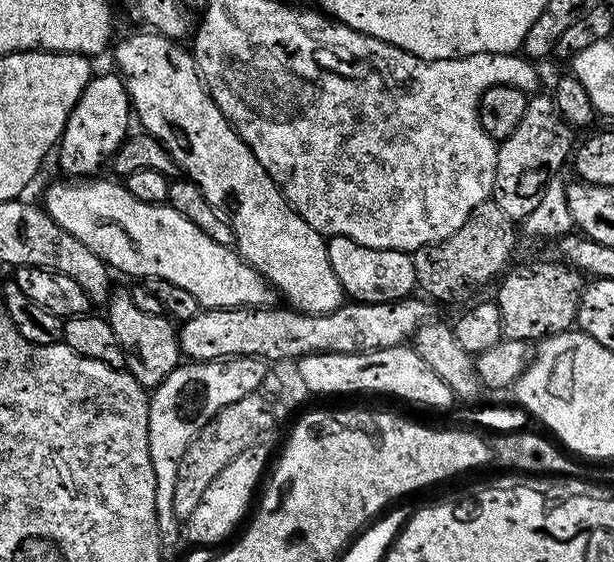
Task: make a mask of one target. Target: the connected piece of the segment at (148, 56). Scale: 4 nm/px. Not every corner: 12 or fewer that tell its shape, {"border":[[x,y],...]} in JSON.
{"border":[[181,42],[113,44],[141,130],[287,304],[344,302],[326,239],[206,92]]}

